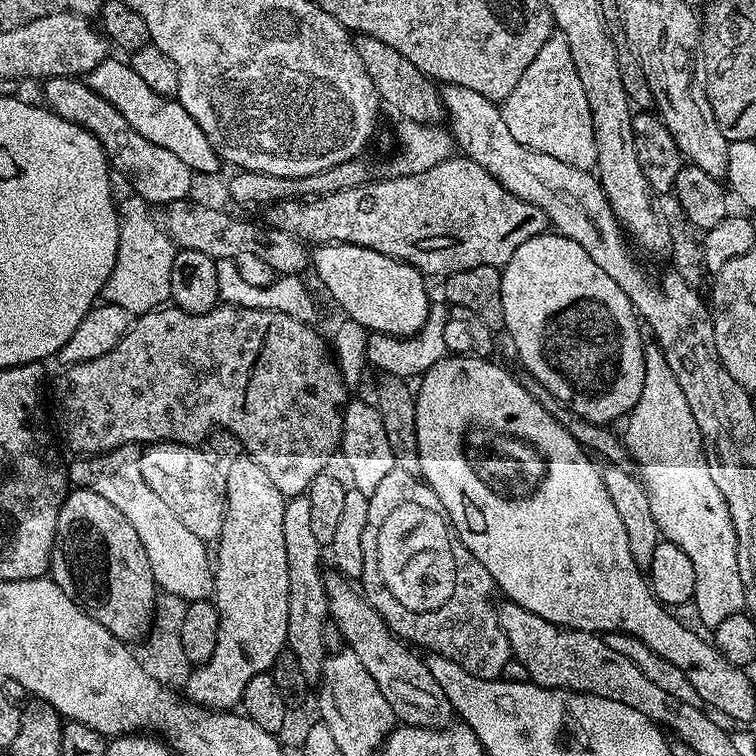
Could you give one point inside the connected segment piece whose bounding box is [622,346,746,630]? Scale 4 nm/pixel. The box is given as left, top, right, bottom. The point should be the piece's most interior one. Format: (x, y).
(664, 441)

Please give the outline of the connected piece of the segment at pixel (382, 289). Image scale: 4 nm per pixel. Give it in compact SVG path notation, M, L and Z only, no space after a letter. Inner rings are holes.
M321 244L311 253L310 264L313 269L316 267L317 278L332 295L333 302L344 311L343 315L361 324L369 333L385 332L388 336L407 338L416 335L426 322L430 307L424 284L426 276L409 264L403 264L401 260L386 254L378 254L378 250L366 250L353 244Z

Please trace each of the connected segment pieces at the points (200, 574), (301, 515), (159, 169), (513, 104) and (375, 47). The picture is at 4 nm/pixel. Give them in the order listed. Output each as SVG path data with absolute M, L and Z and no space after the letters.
M124 444L121 448L110 450L107 454L88 454L76 458L73 464L67 465L68 479L75 487L94 490L102 494L117 510L126 514L130 526L138 530L142 546L146 546L146 558L150 558L150 570L154 570L159 591L169 592L183 602L207 600L214 592L214 564L210 559L210 548L205 541L193 534L150 490L146 478L142 476L140 465L141 449L134 444Z
M307 494L293 496L285 503L282 514L282 534L286 534L286 566L290 574L290 590L286 598L286 630L288 631L287 651L298 658L302 674L310 686L321 683L324 674L324 631L330 628L328 615L328 595L324 586L325 573L320 572L320 552L322 546L314 538L310 527L310 498Z
M50 76L43 81L44 100L43 103L54 114L82 126L104 147L104 153L108 156L108 163L117 173L128 179L128 184L135 195L147 200L149 205L163 206L170 202L187 200L193 195L192 179L194 173L186 162L170 154L170 150L162 150L162 146L154 146L147 138L142 138L106 98L94 94L90 86L83 79L75 76Z
M553 31L552 36L538 50L534 62L526 66L526 74L518 81L518 86L502 101L502 111L510 134L542 154L551 154L570 166L589 170L596 166L596 143L590 106L586 102L586 90L578 82L574 62L570 58L570 46L562 33Z
M357 35L354 43L358 58L362 58L362 66L366 66L366 74L370 74L370 82L374 82L381 101L387 107L389 104L400 120L439 125L445 119L444 104L440 100L437 85L426 74L422 74L422 70L418 70L410 58L402 58L398 50L386 46L386 42L378 42L378 38Z

